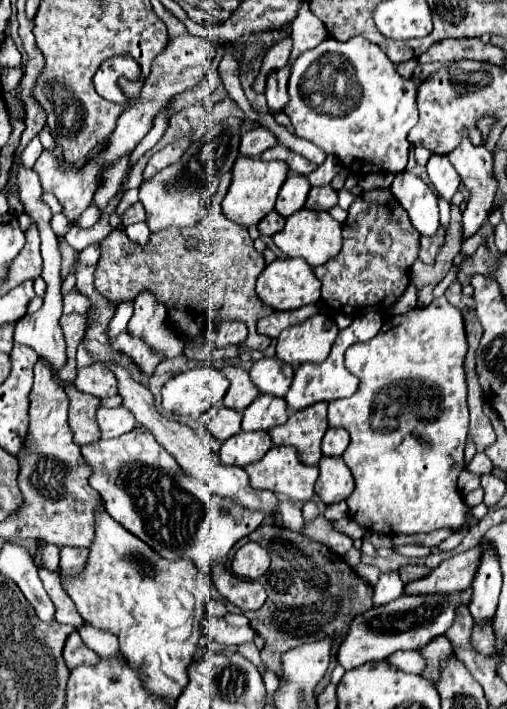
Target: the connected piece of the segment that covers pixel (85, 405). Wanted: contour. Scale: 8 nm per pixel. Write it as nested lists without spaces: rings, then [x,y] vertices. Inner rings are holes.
[[[67,388],[69,396],[69,426],[73,430],[75,442],[79,446],[99,440],[99,430],[95,422],[95,410],[99,408],[99,398],[83,392],[77,392],[75,388]]]

